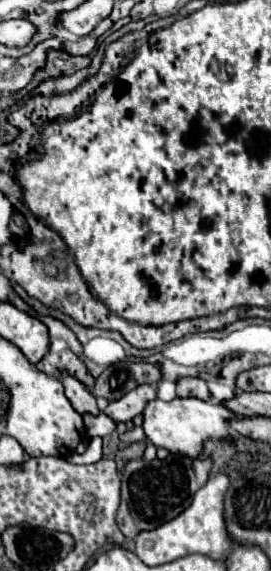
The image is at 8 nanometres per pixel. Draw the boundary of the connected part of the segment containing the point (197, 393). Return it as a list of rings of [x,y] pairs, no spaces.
[[[180,378],[176,382],[176,394],[178,396],[194,396],[194,398],[202,398],[202,400],[208,400],[210,392],[208,392],[208,386],[202,378]]]

